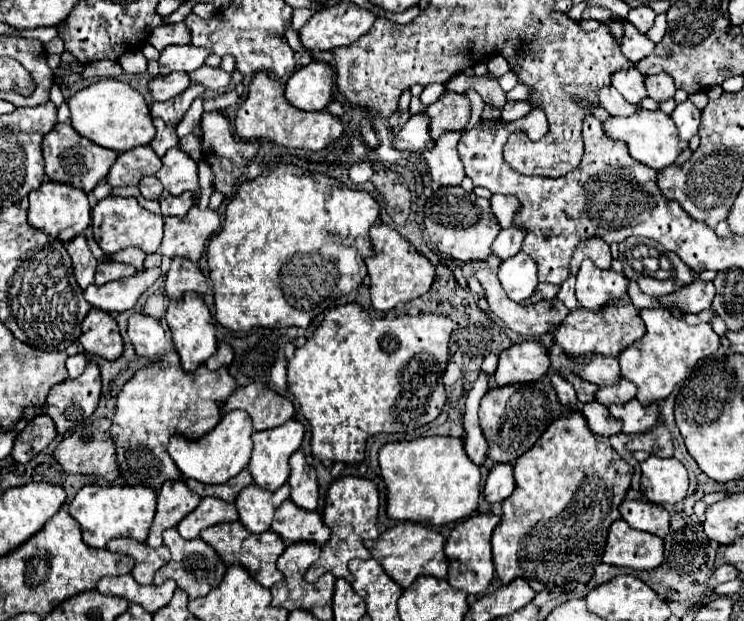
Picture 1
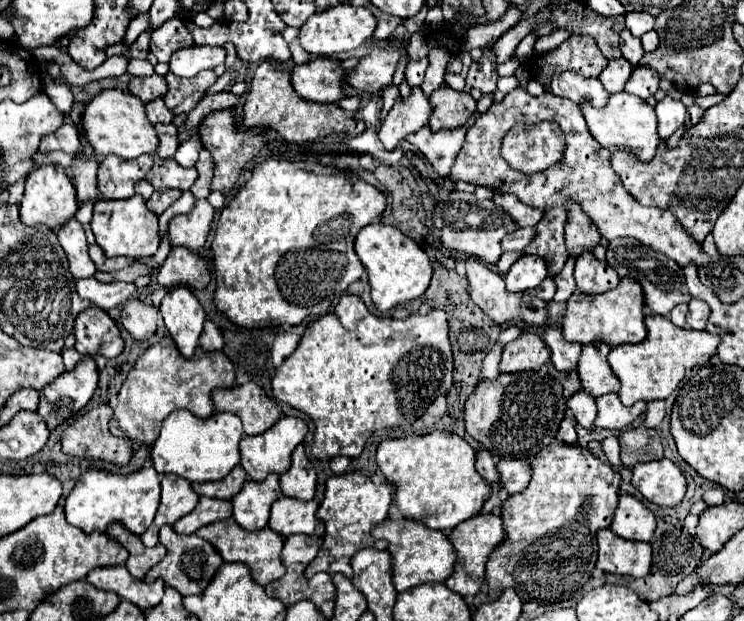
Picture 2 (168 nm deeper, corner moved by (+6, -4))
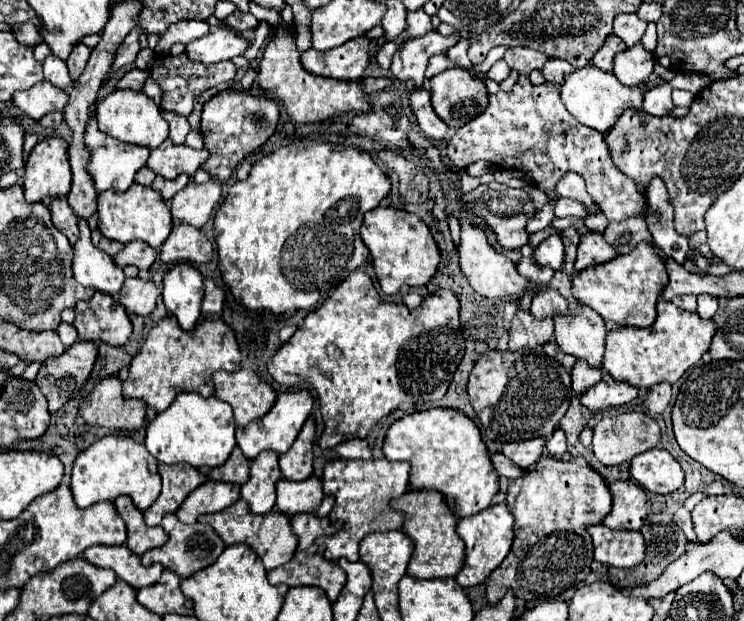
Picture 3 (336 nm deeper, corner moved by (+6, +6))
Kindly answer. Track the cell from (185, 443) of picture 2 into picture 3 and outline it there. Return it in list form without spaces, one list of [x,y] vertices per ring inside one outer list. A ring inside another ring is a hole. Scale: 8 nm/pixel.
[[[182,392],[174,398],[174,402],[154,416],[154,420],[146,428],[146,448],[148,452],[164,464],[178,464],[186,462],[194,468],[210,466],[216,468],[218,464],[226,462],[232,448],[236,446],[234,438],[234,416],[230,404],[218,400],[216,396],[202,398],[196,392]]]

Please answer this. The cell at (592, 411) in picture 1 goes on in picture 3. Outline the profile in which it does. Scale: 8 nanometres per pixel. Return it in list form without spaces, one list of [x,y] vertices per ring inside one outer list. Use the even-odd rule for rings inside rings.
[[[576,360],[572,368],[572,388],[576,394],[582,394],[586,388],[594,386],[602,378],[602,370],[590,366],[586,360]]]

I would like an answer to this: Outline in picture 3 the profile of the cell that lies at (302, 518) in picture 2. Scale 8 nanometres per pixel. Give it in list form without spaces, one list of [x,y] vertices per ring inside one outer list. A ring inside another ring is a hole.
[[[312,474],[308,480],[292,482],[292,480],[278,480],[276,484],[278,500],[276,506],[280,512],[292,516],[298,512],[316,512],[324,500],[322,482]]]

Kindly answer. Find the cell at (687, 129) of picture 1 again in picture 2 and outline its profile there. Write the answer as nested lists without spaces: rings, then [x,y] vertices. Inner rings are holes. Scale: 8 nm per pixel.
[[[666,96],[656,104],[654,110],[658,116],[658,134],[662,140],[668,140],[678,128],[682,128],[686,106],[680,100]]]

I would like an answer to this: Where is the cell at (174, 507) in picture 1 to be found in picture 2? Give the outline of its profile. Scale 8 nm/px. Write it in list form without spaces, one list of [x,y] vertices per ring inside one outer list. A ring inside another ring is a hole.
[[[164,474],[160,484],[162,484],[162,498],[156,518],[152,526],[142,534],[142,542],[148,548],[158,544],[158,530],[164,524],[172,526],[176,520],[190,514],[198,502],[198,494],[190,490],[190,482],[186,482],[186,478],[178,478],[178,474]]]

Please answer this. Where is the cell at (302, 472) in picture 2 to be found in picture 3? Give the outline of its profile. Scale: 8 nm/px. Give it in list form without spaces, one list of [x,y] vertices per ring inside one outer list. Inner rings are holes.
[[[310,416],[302,426],[296,442],[286,454],[280,454],[280,470],[288,480],[306,480],[312,474],[312,440],[316,434],[314,418]]]

